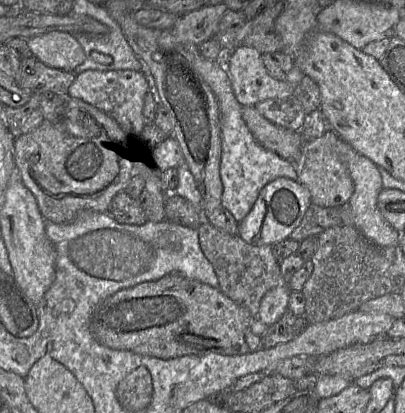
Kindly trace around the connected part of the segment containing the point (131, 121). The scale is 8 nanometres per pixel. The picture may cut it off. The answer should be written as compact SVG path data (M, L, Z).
M90 69L76 75L75 81L69 88L68 96L93 105L113 118L129 136L135 136L141 132L145 125L143 106L148 93L149 85L141 71Z

